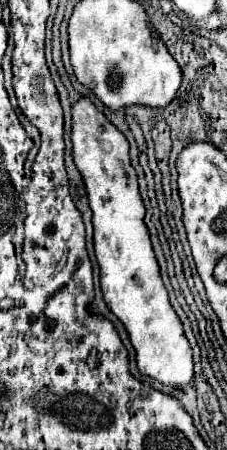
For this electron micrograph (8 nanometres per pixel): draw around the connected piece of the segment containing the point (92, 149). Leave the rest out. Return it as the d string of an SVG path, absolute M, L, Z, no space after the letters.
M80 97L72 105L72 145L74 145L74 163L84 179L88 201L92 207L92 223L94 223L94 249L96 259L100 265L100 289L104 295L106 305L110 311L122 321L122 325L128 331L128 337L132 341L132 347L136 349L136 361L142 375L154 377L164 385L190 385L194 379L194 365L192 365L192 349L184 335L182 321L178 319L176 311L172 309L168 301L168 291L162 283L158 261L152 251L150 233L144 223L144 203L138 191L138 177L136 171L130 165L128 157L128 141L126 137L106 119L102 111L94 107L94 103L88 97Z

